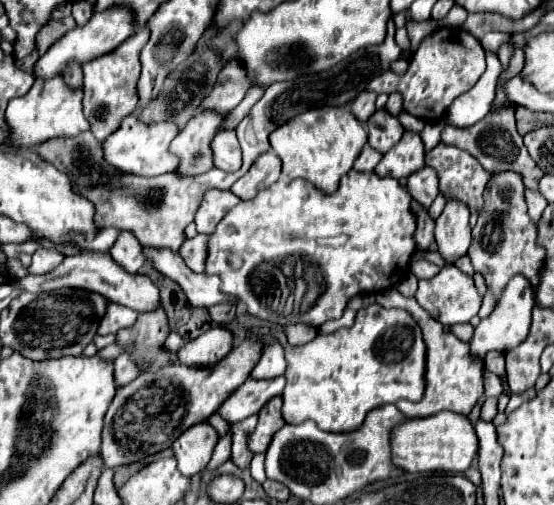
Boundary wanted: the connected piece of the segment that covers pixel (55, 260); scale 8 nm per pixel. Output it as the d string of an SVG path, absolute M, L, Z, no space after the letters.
M39 247L39 249L33 253L33 263L31 263L31 267L29 267L27 271L33 273L33 275L41 275L41 273L47 273L47 271L55 269L61 261L63 261L63 253L59 253L59 251L55 251L55 249Z

